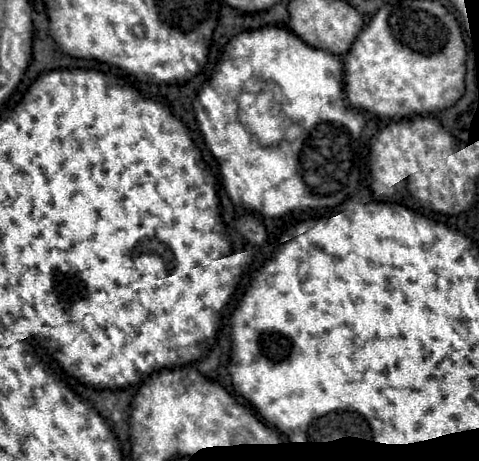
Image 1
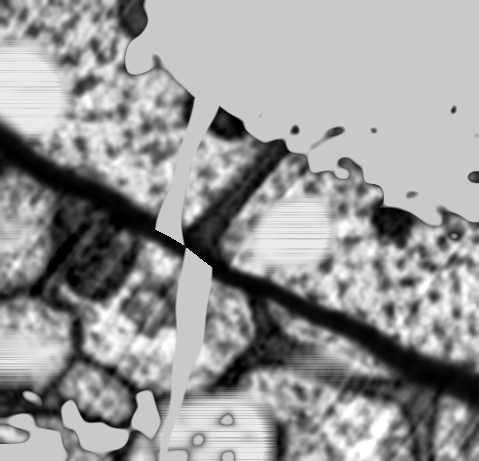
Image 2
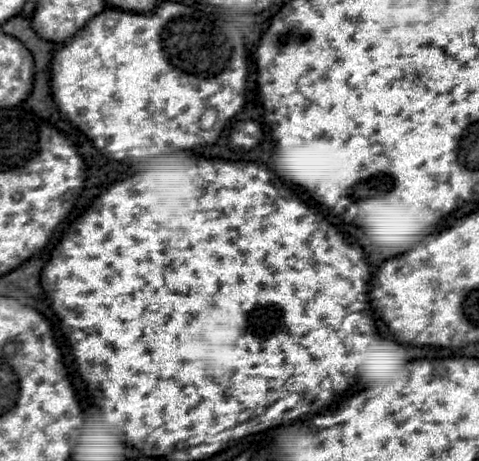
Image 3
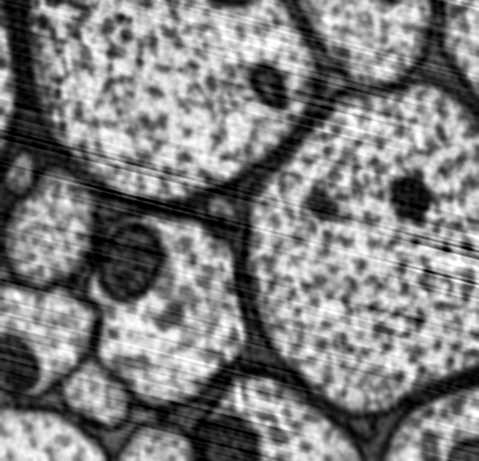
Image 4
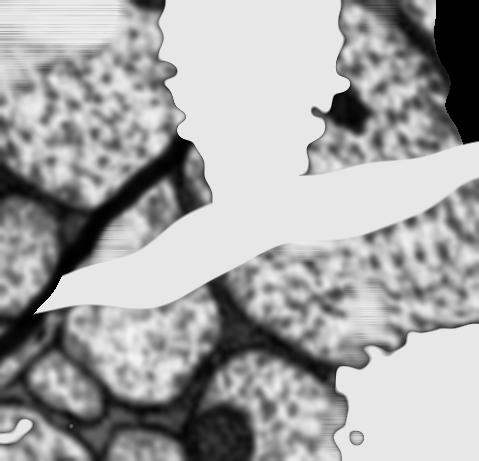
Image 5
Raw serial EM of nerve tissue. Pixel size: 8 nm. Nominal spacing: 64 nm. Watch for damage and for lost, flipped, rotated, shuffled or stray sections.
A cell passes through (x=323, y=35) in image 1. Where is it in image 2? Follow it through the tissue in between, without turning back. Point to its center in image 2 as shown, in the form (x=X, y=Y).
(x=96, y=393)

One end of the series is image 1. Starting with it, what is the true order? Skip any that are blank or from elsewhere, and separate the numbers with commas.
1, 2, 4, 5, 3

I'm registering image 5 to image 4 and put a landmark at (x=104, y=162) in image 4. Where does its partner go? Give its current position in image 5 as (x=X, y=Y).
(x=60, y=179)

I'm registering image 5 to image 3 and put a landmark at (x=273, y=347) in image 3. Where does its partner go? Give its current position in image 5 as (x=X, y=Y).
(x=370, y=100)

